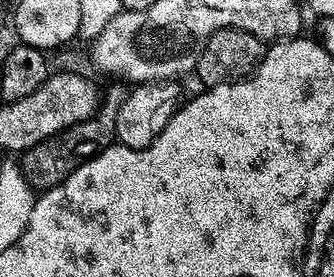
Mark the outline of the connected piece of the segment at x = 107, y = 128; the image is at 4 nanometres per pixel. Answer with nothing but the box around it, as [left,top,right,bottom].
[19,84,127,192]

